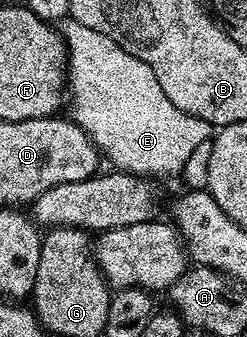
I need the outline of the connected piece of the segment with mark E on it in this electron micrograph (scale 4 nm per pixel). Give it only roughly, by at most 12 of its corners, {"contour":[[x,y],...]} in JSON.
{"contour":[[72,18],[67,108],[118,172],[176,177],[211,125]]}

